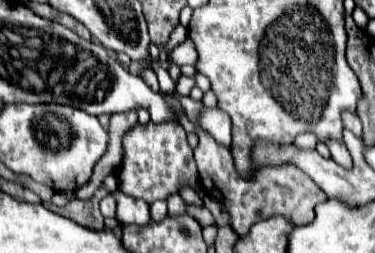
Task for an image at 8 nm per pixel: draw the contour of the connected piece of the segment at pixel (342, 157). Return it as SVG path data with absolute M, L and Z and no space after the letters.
M328 140L328 142L326 142L326 146L330 148L332 158L334 158L334 160L336 160L340 166L344 166L344 168L352 168L352 166L354 166L354 164L352 164L352 156L350 156L348 148L346 148L342 142Z

